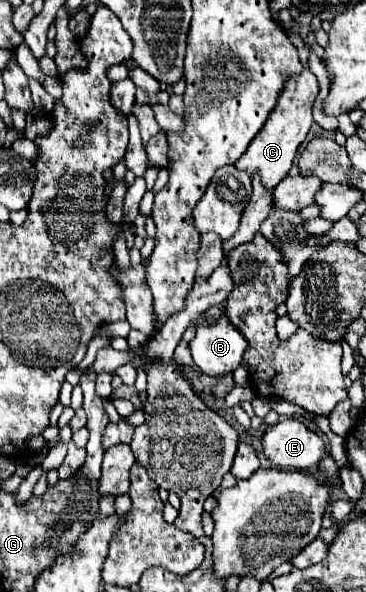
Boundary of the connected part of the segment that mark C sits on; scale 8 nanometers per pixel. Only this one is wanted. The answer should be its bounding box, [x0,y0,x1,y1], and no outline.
[235,69,319,191]

